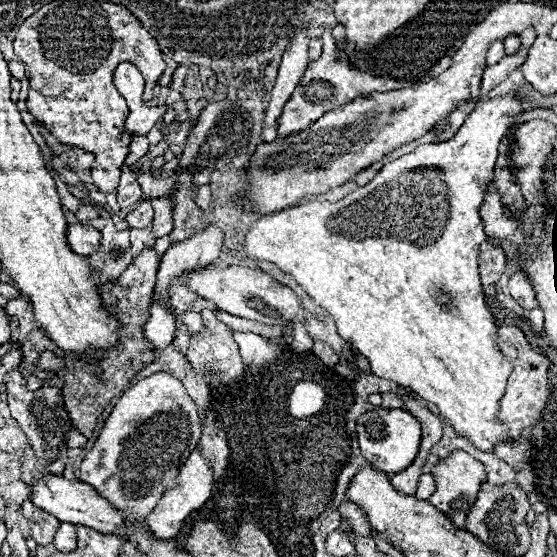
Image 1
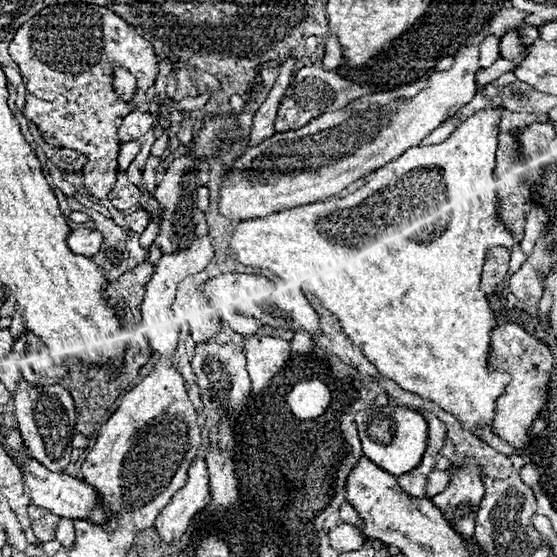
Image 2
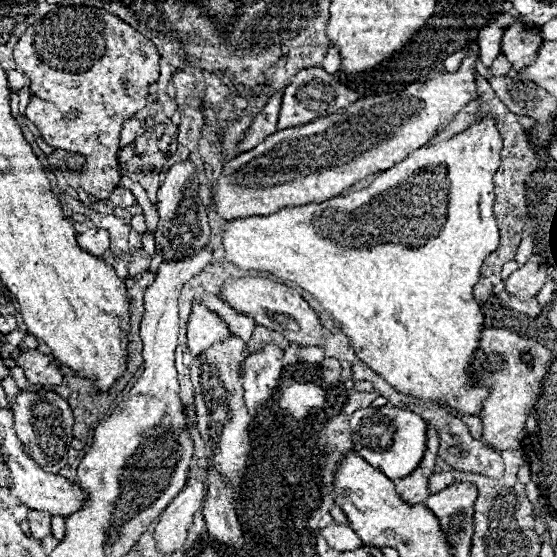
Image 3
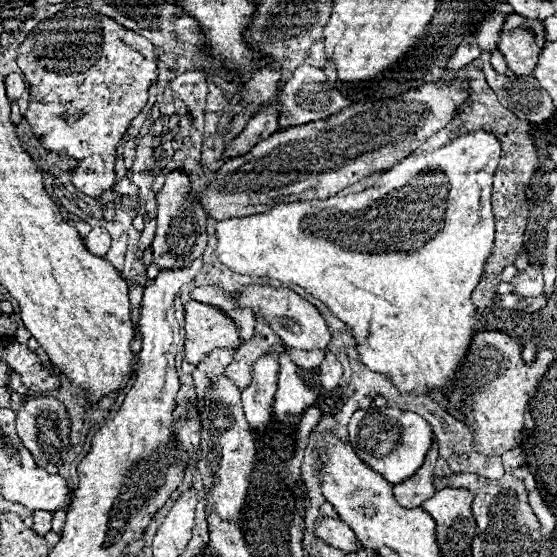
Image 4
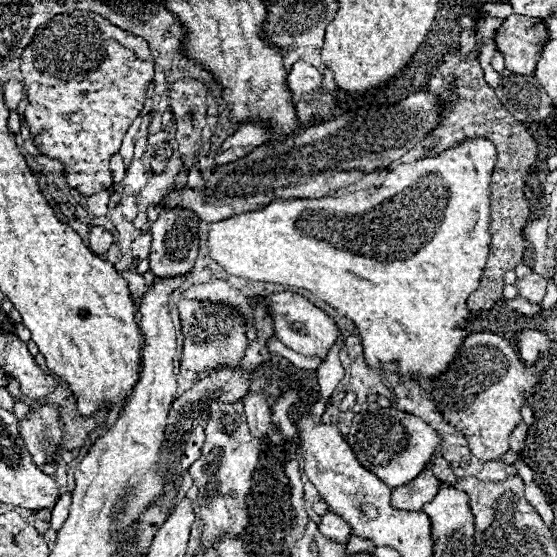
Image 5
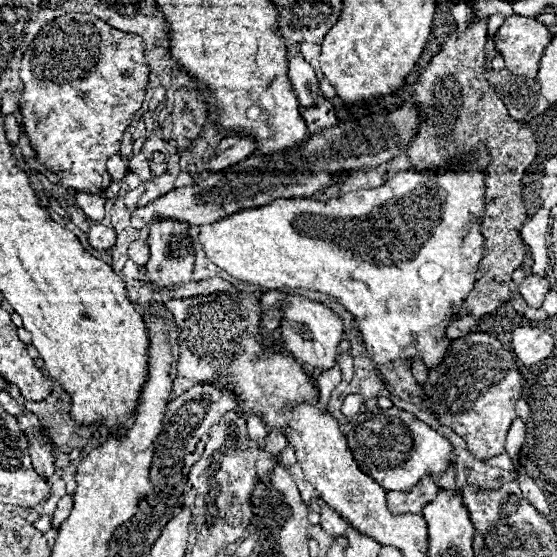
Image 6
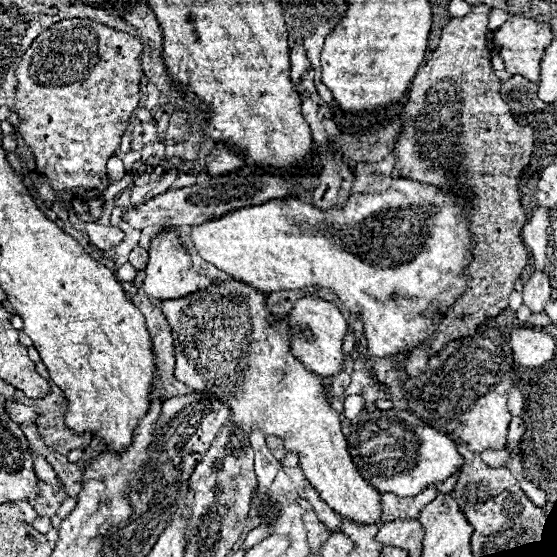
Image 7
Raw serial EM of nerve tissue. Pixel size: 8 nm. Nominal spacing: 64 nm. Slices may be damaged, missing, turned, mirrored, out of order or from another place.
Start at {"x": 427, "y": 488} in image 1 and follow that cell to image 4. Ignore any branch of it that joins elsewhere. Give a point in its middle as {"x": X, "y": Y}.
{"x": 509, "y": 547}

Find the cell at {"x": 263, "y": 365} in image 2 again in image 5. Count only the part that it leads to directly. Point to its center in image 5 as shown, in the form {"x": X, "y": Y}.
{"x": 260, "y": 420}

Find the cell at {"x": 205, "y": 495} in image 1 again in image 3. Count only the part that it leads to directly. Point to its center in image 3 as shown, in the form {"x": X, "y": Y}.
{"x": 171, "y": 533}

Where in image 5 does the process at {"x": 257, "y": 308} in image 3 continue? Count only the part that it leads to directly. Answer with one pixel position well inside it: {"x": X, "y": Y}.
{"x": 298, "y": 322}

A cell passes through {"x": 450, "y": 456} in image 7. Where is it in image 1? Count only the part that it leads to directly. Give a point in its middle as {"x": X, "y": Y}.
{"x": 390, "y": 439}

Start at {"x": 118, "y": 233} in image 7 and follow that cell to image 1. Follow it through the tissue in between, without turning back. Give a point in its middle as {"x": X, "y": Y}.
{"x": 85, "y": 241}

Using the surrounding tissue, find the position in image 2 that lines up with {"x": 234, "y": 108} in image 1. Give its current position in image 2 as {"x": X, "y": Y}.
{"x": 230, "y": 109}

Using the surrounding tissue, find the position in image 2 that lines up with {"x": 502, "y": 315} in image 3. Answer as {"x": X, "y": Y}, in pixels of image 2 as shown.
{"x": 506, "y": 314}

